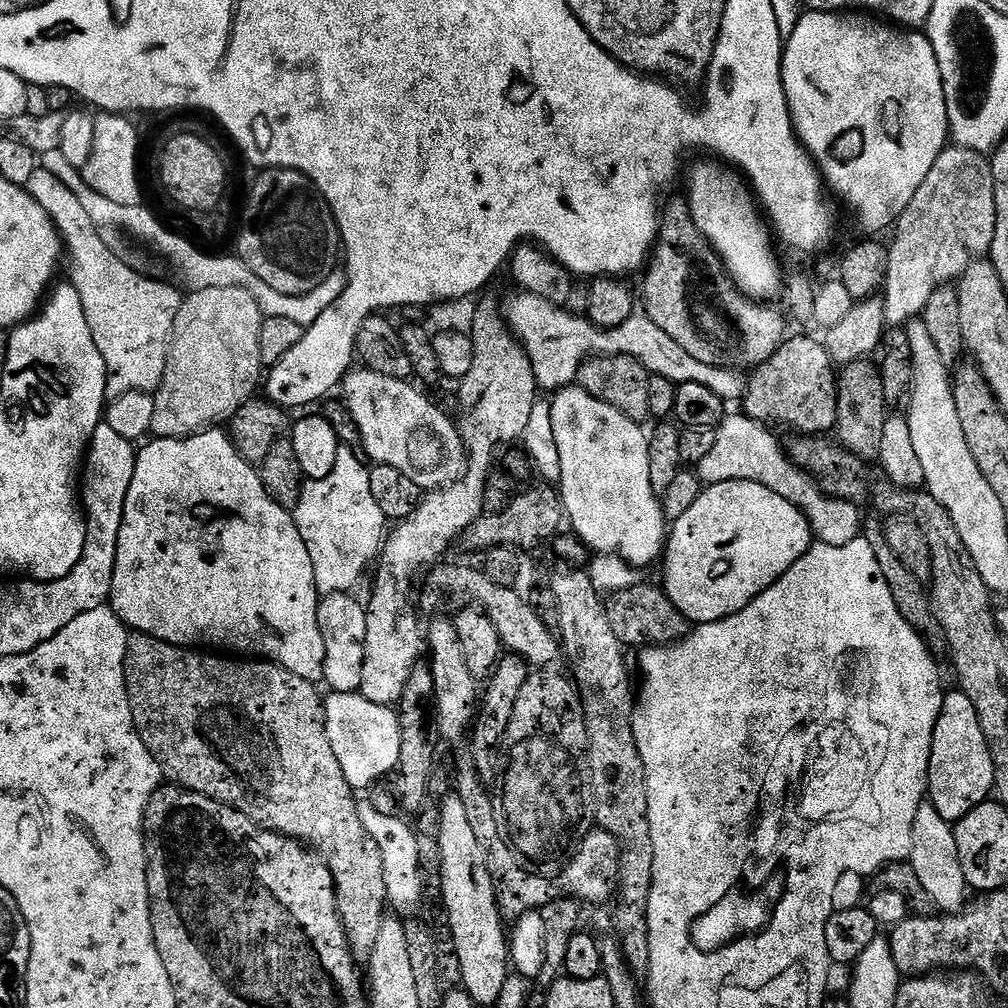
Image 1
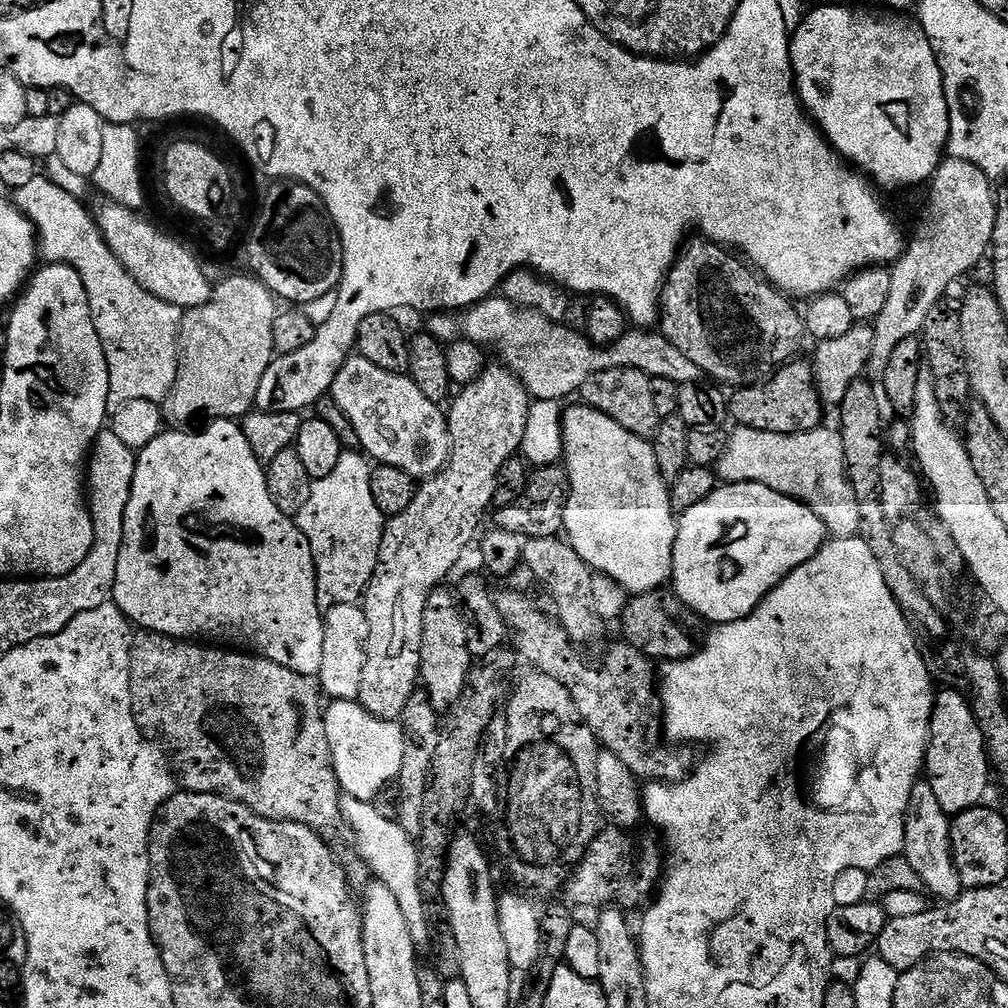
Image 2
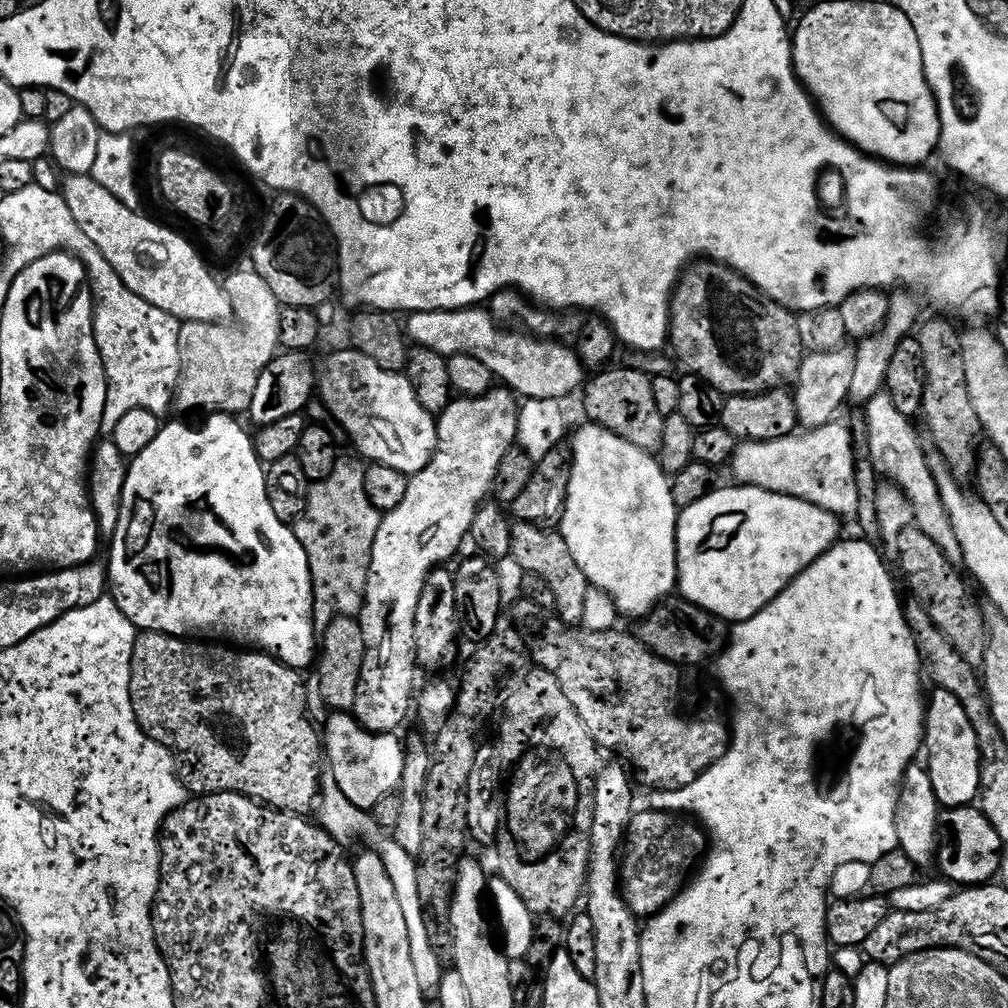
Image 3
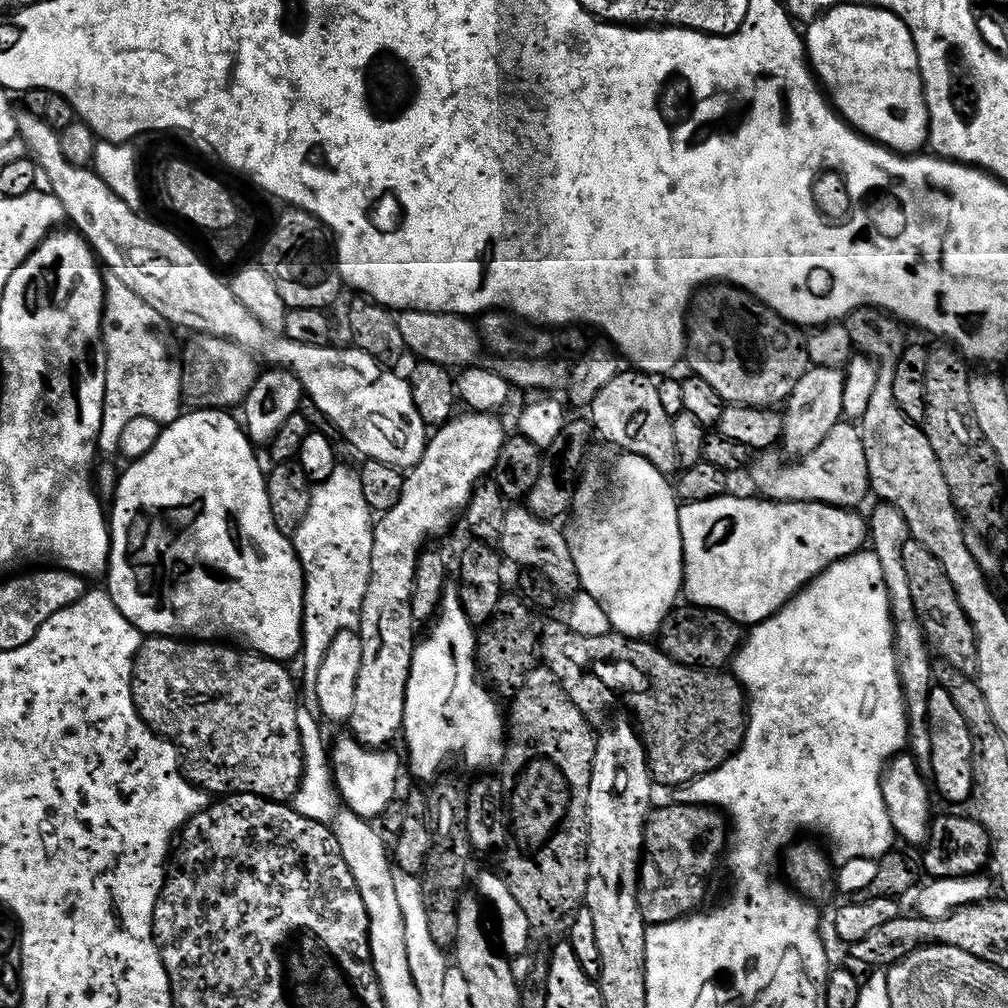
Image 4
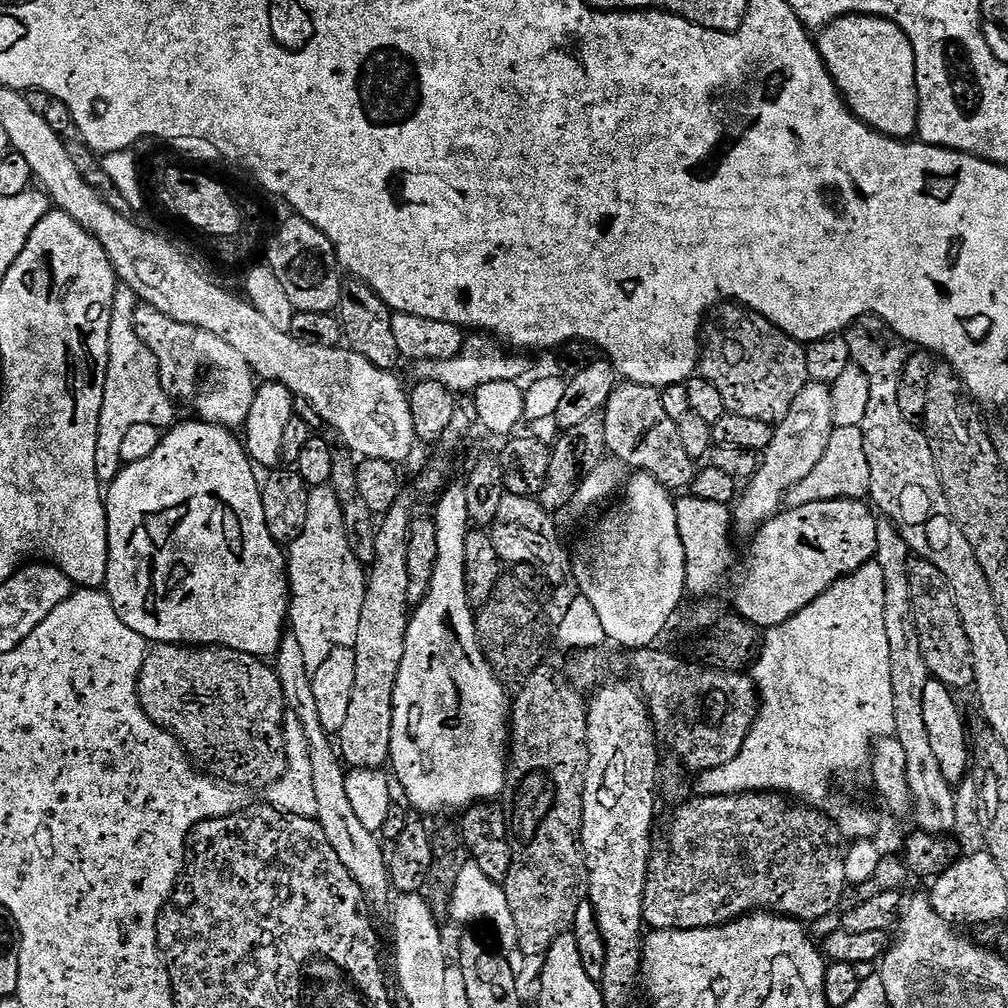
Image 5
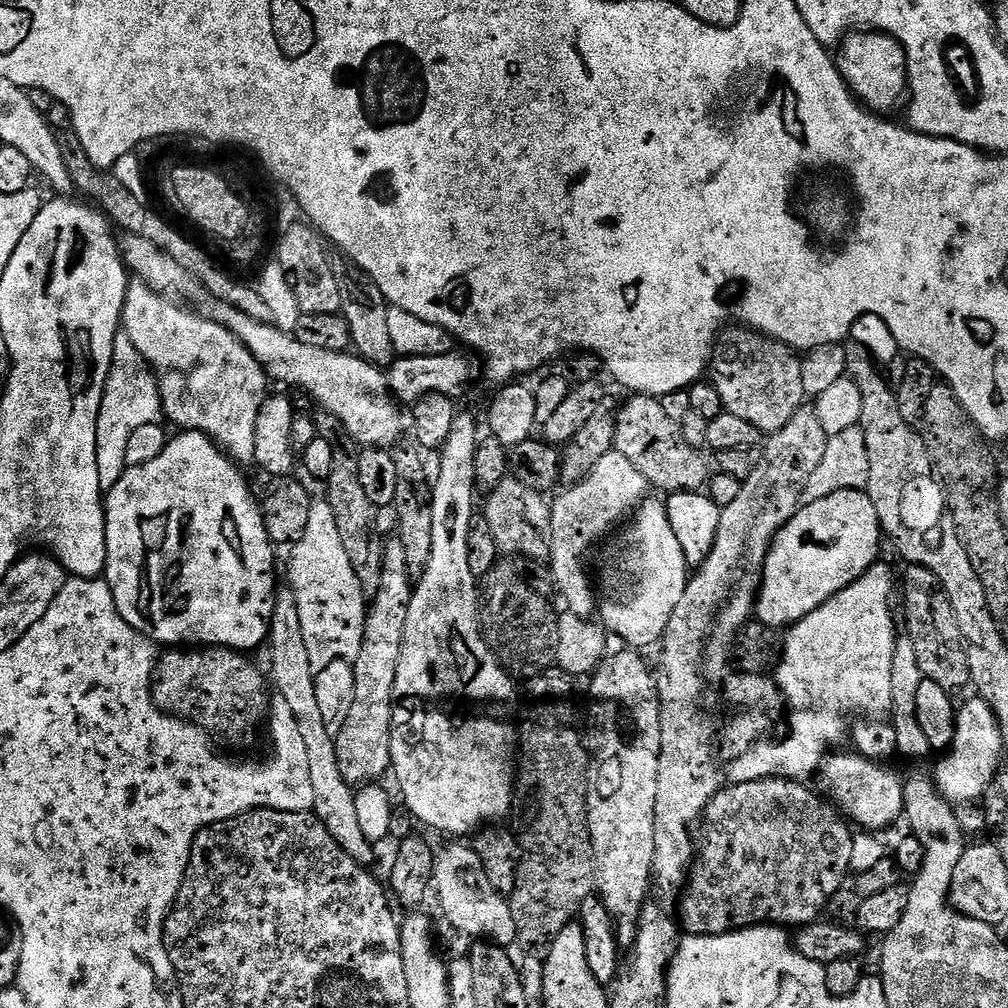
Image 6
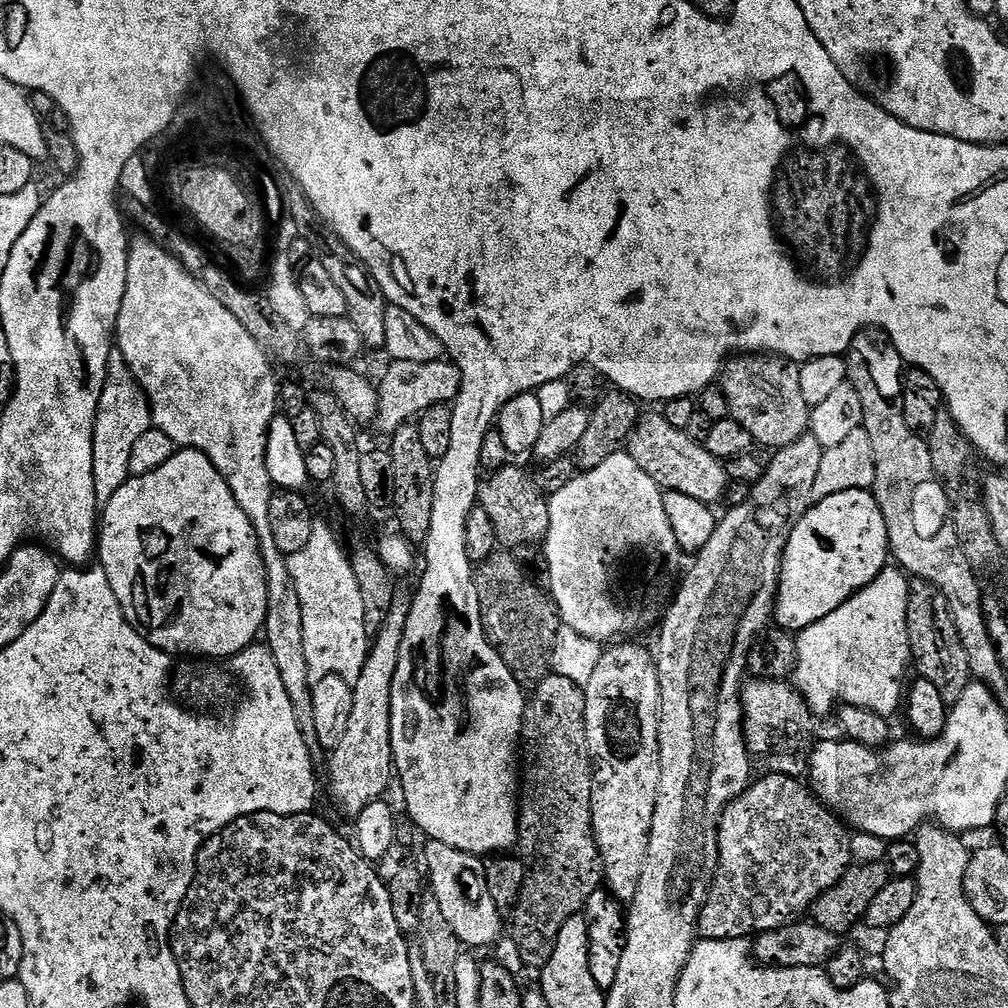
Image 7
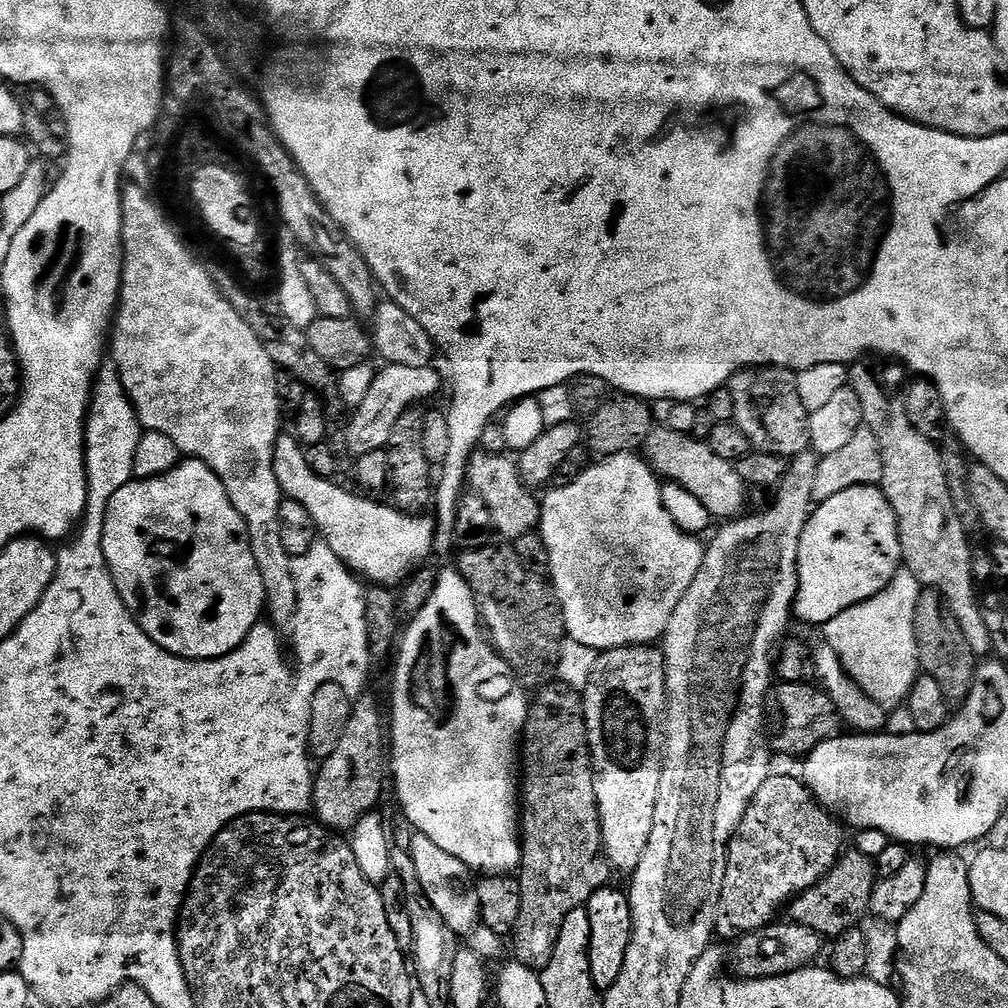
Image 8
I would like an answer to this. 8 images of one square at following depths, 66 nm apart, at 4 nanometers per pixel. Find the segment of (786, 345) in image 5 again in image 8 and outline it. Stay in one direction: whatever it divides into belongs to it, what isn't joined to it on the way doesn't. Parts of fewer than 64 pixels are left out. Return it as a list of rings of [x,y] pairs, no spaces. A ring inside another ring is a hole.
[[[750,367],[736,373],[730,381],[734,394],[734,422],[746,434],[757,452],[791,458],[809,451],[809,413],[798,398],[796,373],[791,368]]]

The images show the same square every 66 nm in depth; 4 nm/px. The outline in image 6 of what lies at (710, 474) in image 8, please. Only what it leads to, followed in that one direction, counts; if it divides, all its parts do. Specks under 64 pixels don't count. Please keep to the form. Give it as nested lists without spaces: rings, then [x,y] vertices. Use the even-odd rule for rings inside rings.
[[[632,394],[627,398],[616,414],[615,451],[622,453],[653,489],[661,488],[664,494],[701,491],[710,479],[705,453],[686,442],[681,425],[662,411],[657,397]]]

